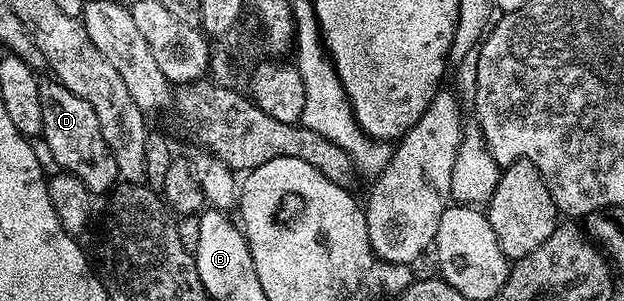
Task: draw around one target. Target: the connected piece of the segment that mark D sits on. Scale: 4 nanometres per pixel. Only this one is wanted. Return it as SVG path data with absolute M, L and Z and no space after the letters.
M56 78L48 79L42 79L39 83L39 106L43 106L43 130L40 139L47 142L48 149L52 151L60 171L69 172L75 178L79 178L79 182L87 186L90 194L105 191L108 193L118 183L119 177L115 158L111 158L107 142L103 142L103 130L99 130L99 118L95 118L95 110L91 110L91 105L83 102L79 94L71 94L71 90L67 90L67 86L60 84Z

